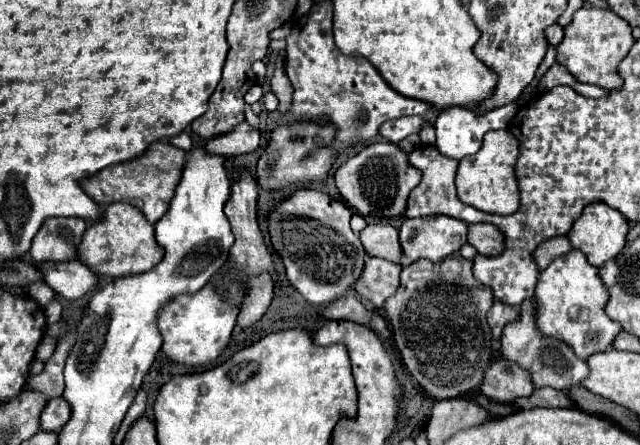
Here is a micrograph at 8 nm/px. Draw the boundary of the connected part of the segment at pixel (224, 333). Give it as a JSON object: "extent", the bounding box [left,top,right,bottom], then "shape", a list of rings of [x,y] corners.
{"extent":[157,284,237,368],"shape":[[[205,284],[205,288],[201,288],[195,294],[179,294],[173,300],[165,302],[157,314],[157,328],[163,336],[161,352],[169,360],[183,364],[187,368],[207,366],[215,362],[227,348],[237,322],[237,314],[237,304],[221,298],[215,292],[213,284]]]}

